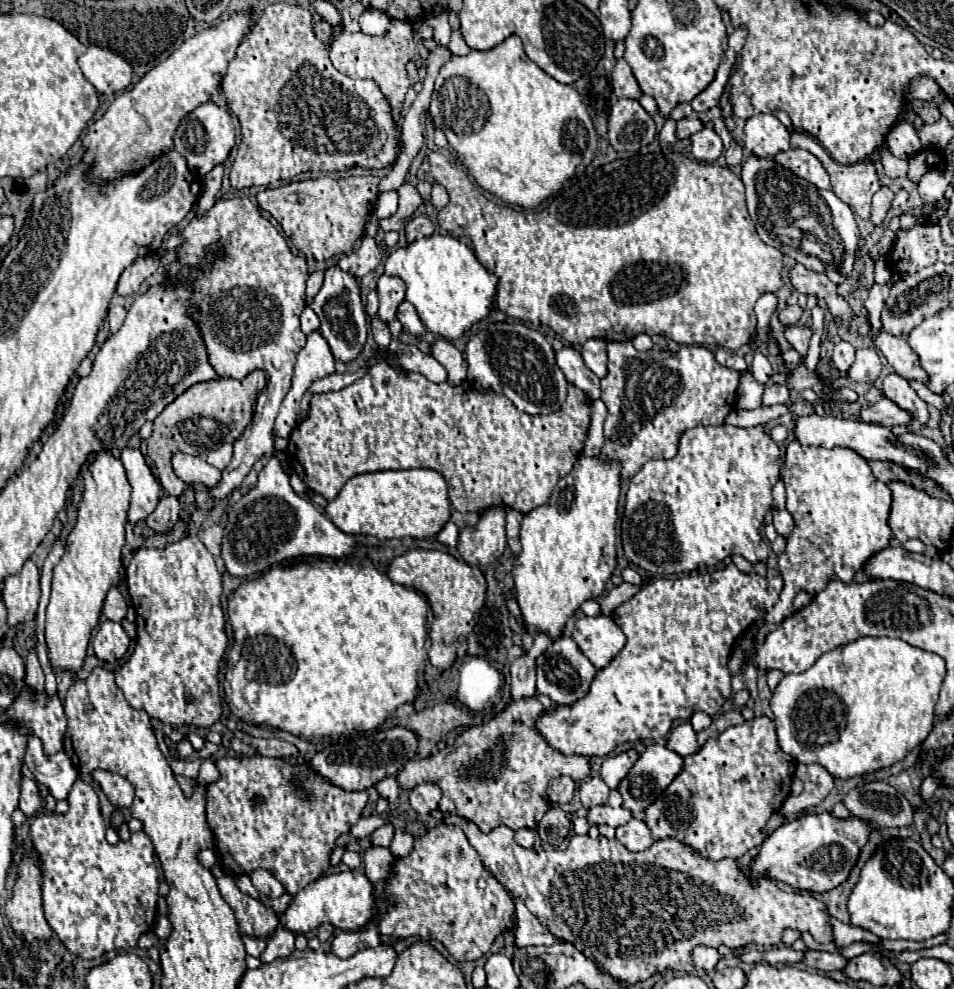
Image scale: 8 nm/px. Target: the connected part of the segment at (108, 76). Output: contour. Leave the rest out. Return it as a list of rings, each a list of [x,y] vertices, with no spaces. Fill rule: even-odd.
[[[89,45],[77,63],[83,77],[103,95],[117,95],[131,85],[131,65],[113,51]]]

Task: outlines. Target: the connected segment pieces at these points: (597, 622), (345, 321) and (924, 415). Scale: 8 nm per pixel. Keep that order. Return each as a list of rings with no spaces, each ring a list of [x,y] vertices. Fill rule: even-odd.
[[[581,615],[575,621],[575,629],[573,629],[571,637],[579,645],[581,653],[597,669],[607,667],[609,661],[625,645],[623,631],[615,625],[615,621],[611,617],[605,617],[605,615],[599,615],[599,617]]]
[[[329,267],[325,271],[325,283],[321,291],[315,295],[311,309],[321,319],[321,333],[327,339],[333,357],[341,363],[353,363],[359,353],[363,351],[363,345],[367,341],[367,315],[363,311],[361,303],[361,285],[355,275],[343,271],[341,267]]]
[[[889,373],[885,379],[883,379],[883,395],[889,397],[891,401],[899,403],[899,407],[903,407],[905,411],[911,411],[911,415],[915,415],[913,423],[909,423],[907,427],[899,425],[899,427],[893,427],[893,435],[903,435],[907,431],[917,431],[921,429],[927,419],[929,419],[929,411],[927,411],[927,403],[915,393],[915,389],[909,385],[909,381],[897,373]]]

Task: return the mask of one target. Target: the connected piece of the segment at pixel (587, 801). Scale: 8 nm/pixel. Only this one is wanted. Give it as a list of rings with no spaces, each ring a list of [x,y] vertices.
[[[591,777],[581,783],[579,787],[579,797],[583,807],[593,807],[593,805],[603,805],[607,803],[609,797],[609,787],[601,777]]]

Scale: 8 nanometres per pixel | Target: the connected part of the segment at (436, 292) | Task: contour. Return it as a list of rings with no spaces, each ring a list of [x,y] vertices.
[[[437,233],[437,235],[419,239],[407,247],[393,251],[393,255],[389,255],[385,261],[384,274],[397,275],[405,281],[405,285],[407,285],[405,301],[409,301],[417,309],[427,331],[431,331],[443,339],[449,339],[449,341],[459,339],[475,323],[487,319],[491,313],[491,307],[493,307],[493,297],[497,295],[497,275],[491,273],[487,267],[483,267],[477,261],[477,257],[473,255],[473,251],[467,245],[463,245],[461,241],[453,239],[451,235]]]

